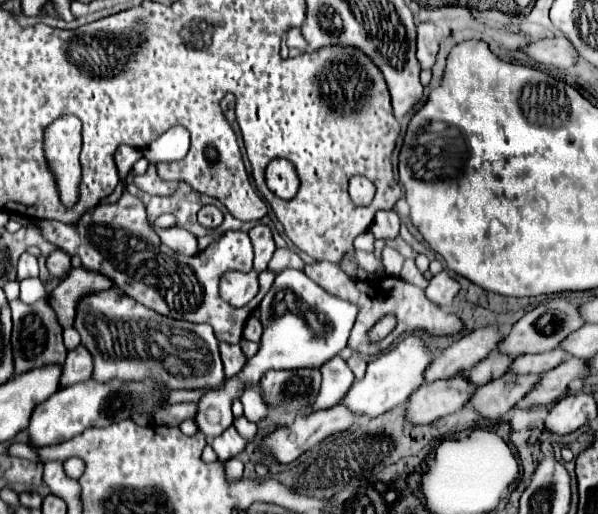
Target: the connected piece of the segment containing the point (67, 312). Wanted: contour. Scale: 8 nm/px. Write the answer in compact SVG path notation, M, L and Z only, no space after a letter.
M83 267L71 269L67 279L63 279L59 287L51 293L51 305L59 315L59 323L63 327L73 327L77 305L83 299L83 295L93 295L109 287L113 287L113 283L105 275L87 271Z

